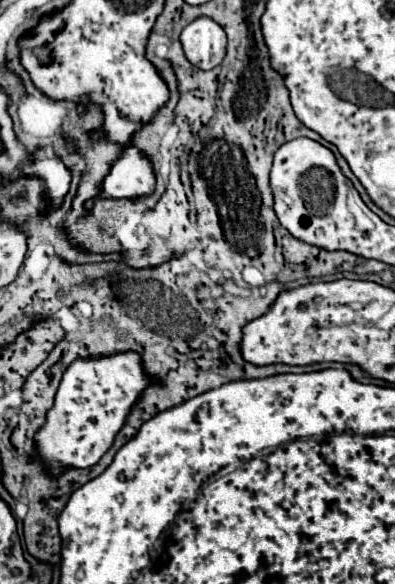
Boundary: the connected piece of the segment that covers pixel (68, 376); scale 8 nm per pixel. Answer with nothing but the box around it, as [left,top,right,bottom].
[35,352,149,474]

